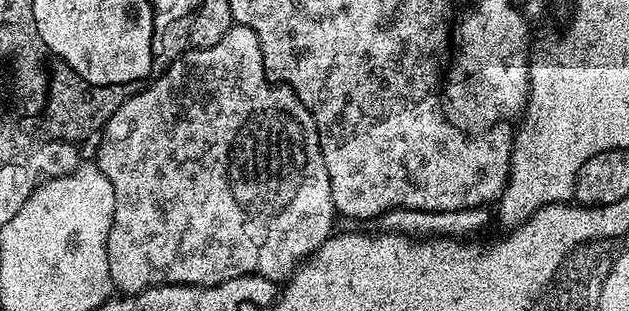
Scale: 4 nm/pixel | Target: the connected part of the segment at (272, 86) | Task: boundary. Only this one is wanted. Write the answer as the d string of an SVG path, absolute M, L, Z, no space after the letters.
M234 23L233 28L227 30L227 34L223 34L223 38L220 42L215 42L215 46L186 50L182 56L178 56L176 60L171 61L162 72L165 73L163 73L158 80L155 80L155 78L150 79L140 91L128 95L125 101L122 102L122 105L111 114L111 118L99 133L101 145L97 148L95 163L97 169L107 178L107 182L111 182L111 190L115 190L113 225L111 226L109 237L107 238L107 262L111 270L114 289L121 294L136 294L145 291L147 288L160 288L163 284L184 284L187 288L210 288L211 286L219 286L223 282L231 282L231 278L243 278L244 276L262 276L274 282L284 282L288 280L291 273L297 269L298 264L311 256L312 252L319 246L323 246L323 242L329 239L331 233L334 231L333 220L335 221L335 213L333 210L333 203L331 202L331 186L327 178L327 166L323 166L323 150L319 146L319 134L317 133L317 127L311 118L311 114L305 109L303 104L299 102L299 98L291 89L278 86L276 83L271 82L269 77L266 76L265 67L263 66L263 54L261 53L259 38L255 34L255 30L251 30L247 26L243 26L239 23Z

